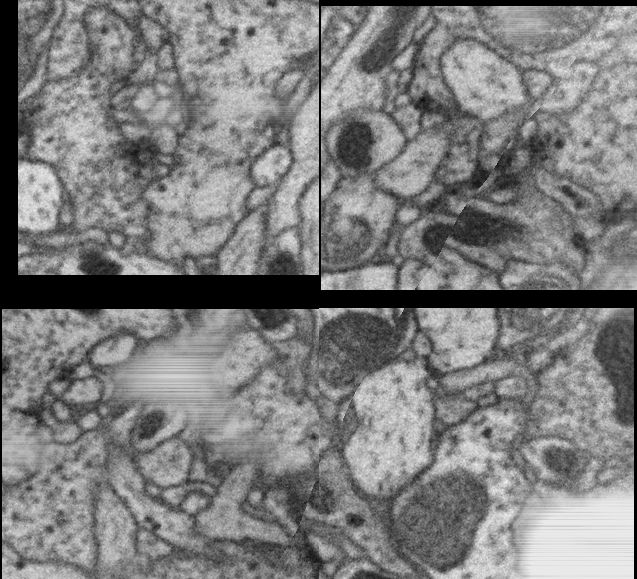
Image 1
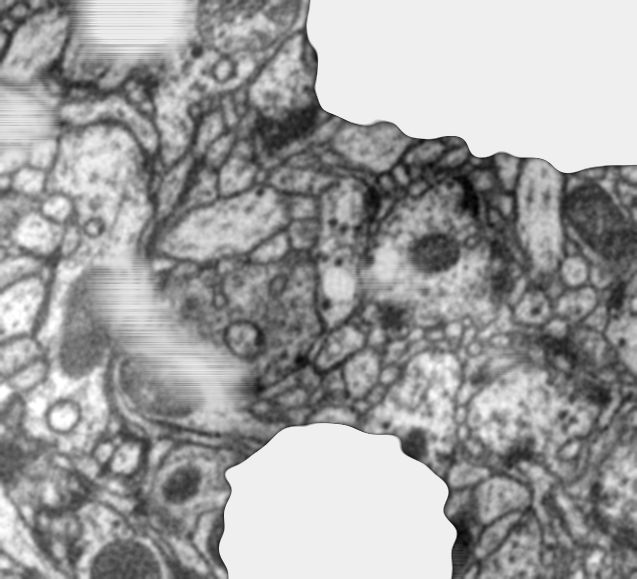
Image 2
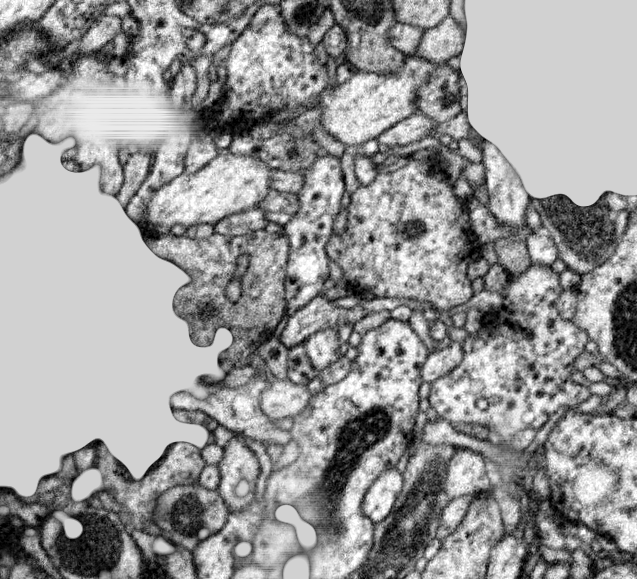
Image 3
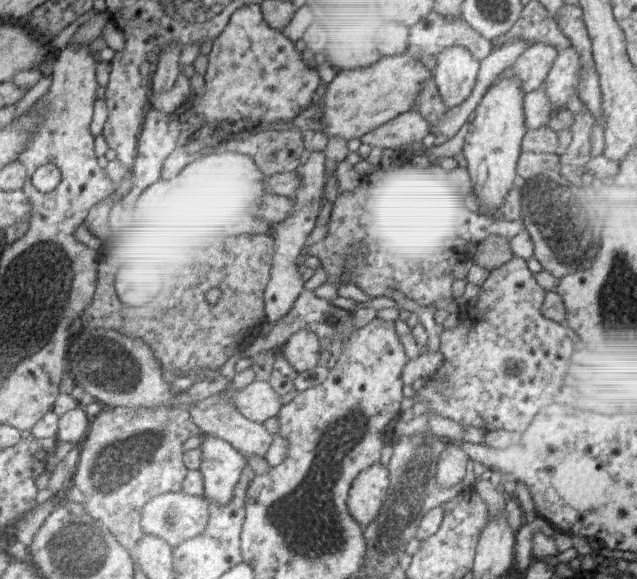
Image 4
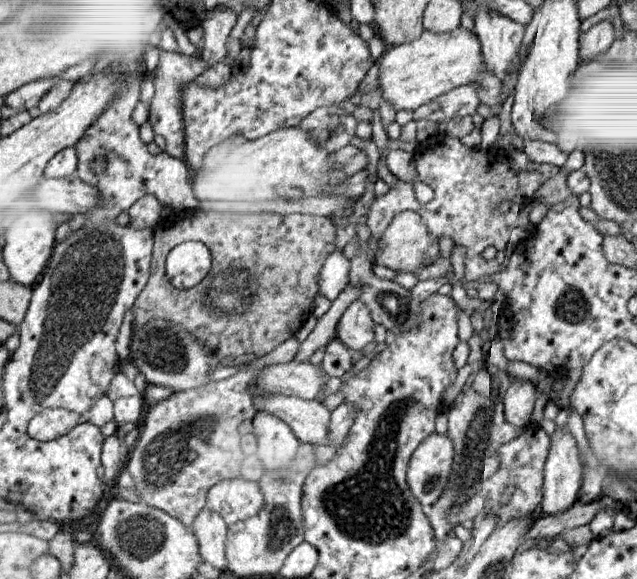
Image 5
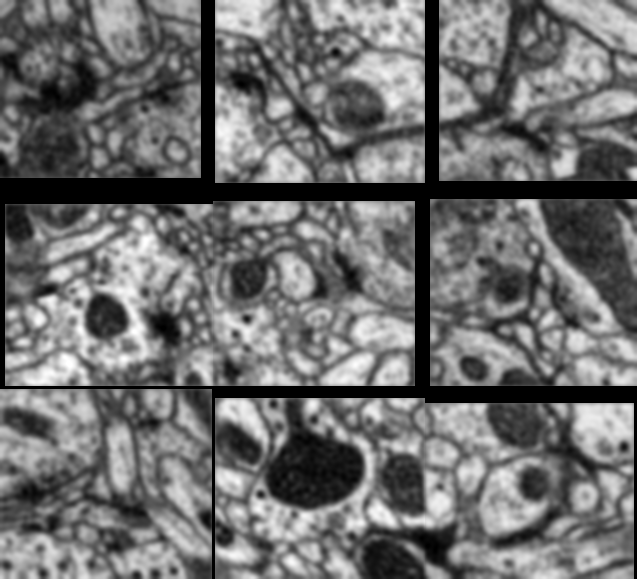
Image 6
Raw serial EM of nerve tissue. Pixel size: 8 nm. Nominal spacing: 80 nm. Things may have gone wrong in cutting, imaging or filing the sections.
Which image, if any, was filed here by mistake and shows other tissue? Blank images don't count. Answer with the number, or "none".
1

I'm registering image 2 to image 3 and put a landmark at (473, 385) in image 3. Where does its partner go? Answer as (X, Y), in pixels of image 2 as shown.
(509, 405)

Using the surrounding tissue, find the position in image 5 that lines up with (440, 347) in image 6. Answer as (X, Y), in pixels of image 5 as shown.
(234, 402)

